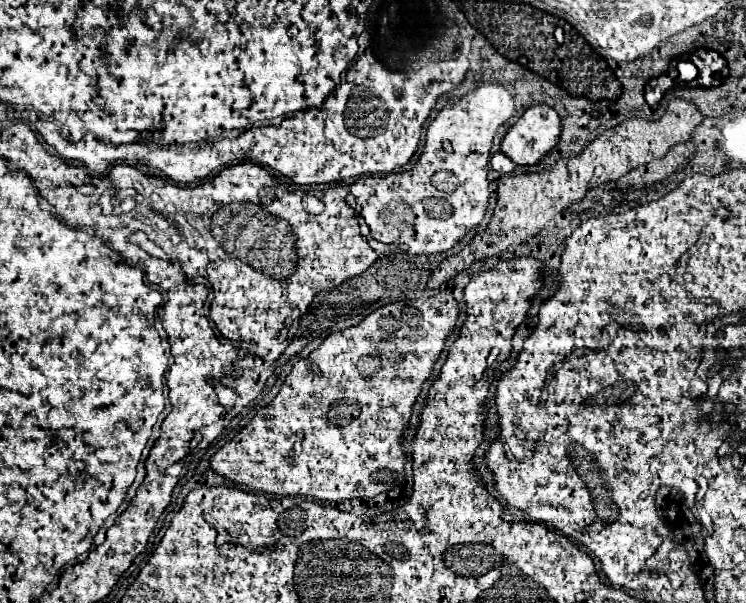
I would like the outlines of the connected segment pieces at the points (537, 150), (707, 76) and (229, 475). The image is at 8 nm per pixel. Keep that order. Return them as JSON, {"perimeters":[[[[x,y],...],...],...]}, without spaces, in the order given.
{"perimeters":[[[[532,104],[530,108],[524,110],[524,114],[518,118],[516,124],[508,128],[508,132],[502,138],[500,150],[510,156],[516,164],[536,164],[554,144],[558,142],[560,136],[560,118],[558,114],[548,106],[548,104]]],[[[698,48],[690,54],[684,54],[682,58],[690,60],[698,68],[698,78],[690,82],[690,86],[718,86],[728,76],[726,60],[714,50]]],[[[438,292],[438,294],[428,296],[428,298],[382,304],[376,312],[366,316],[360,324],[330,334],[320,344],[320,348],[316,348],[306,360],[298,360],[292,366],[290,376],[286,376],[286,380],[284,380],[278,396],[272,400],[272,404],[258,410],[258,414],[248,422],[248,426],[244,426],[228,444],[224,444],[210,458],[210,470],[220,474],[222,478],[226,478],[230,482],[236,482],[240,486],[248,486],[248,490],[258,490],[262,494],[274,494],[274,496],[306,496],[310,500],[320,500],[320,502],[340,502],[340,500],[348,500],[348,498],[372,498],[380,492],[390,490],[394,484],[400,482],[400,476],[404,470],[404,452],[402,452],[400,440],[402,440],[402,430],[408,426],[408,420],[410,420],[412,402],[414,402],[420,386],[424,384],[424,380],[430,376],[432,366],[444,348],[444,340],[454,328],[456,316],[458,316],[458,304],[452,298],[452,294]]]]}

